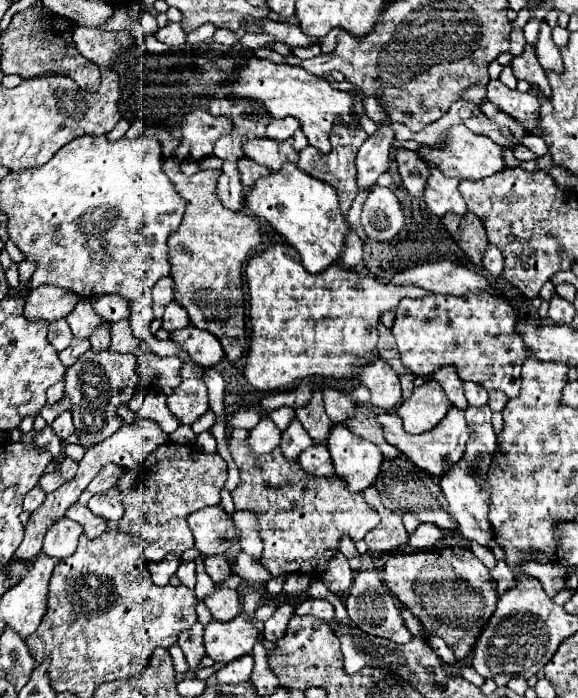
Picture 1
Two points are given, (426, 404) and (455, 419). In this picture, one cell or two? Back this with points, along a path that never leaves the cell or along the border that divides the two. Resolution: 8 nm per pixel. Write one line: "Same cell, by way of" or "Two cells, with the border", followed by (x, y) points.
Two cells, with the border (423, 434), (427, 431), (432, 431), (432, 428), (435, 428), (444, 419), (444, 416), (447, 415), (449, 409), (452, 406)

